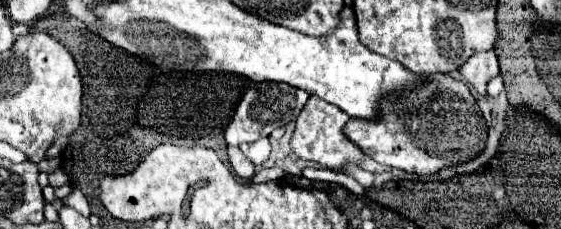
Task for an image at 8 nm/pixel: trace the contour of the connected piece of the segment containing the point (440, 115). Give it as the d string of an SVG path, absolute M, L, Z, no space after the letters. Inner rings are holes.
M430 75L430 83L426 87L420 87L416 91L402 91L400 95L390 95L382 103L382 119L376 121L364 121L364 119L350 119L344 127L344 133L354 141L368 157L374 161L396 167L408 173L416 175L432 175L446 167L456 167L472 161L478 157L486 147L488 127L482 117L482 111L470 93L470 89L448 75Z

